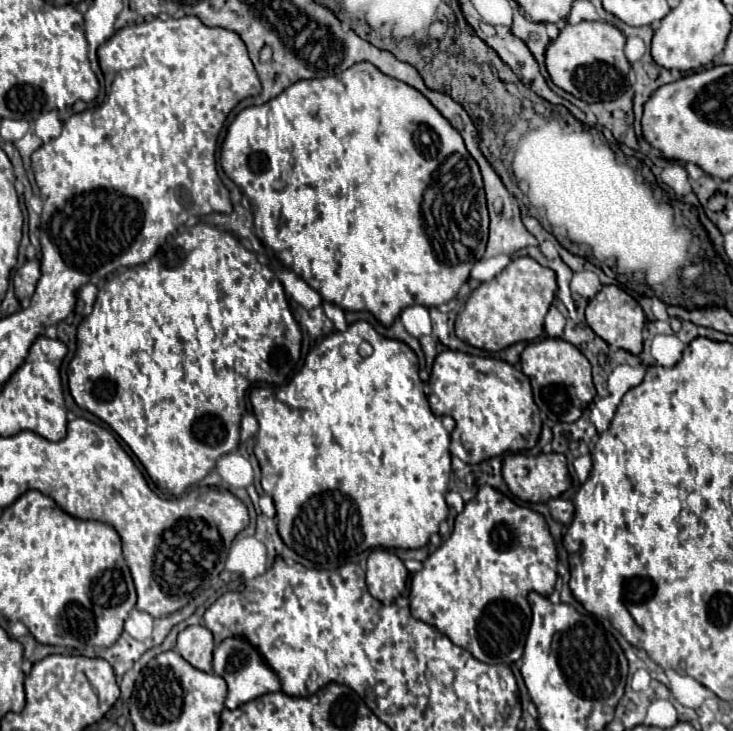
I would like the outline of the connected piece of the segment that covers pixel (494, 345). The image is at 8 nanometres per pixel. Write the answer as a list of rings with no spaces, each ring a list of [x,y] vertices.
[[[519,256],[493,280],[473,290],[455,320],[455,334],[459,340],[489,352],[499,352],[521,340],[535,340],[543,332],[543,318],[553,302],[555,290],[555,272],[551,268],[541,266],[531,256]]]

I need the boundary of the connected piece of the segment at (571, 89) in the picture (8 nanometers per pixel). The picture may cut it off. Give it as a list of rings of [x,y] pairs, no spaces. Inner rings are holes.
[[[597,20],[597,22],[579,22],[579,24],[565,24],[565,28],[561,30],[559,38],[553,40],[547,48],[547,72],[553,80],[555,86],[563,88],[565,92],[573,94],[575,98],[583,100],[583,102],[607,102],[607,100],[615,100],[619,98],[627,88],[629,88],[629,70],[631,64],[625,58],[625,42],[627,38],[623,36],[623,32],[619,28],[615,28],[609,22]]]

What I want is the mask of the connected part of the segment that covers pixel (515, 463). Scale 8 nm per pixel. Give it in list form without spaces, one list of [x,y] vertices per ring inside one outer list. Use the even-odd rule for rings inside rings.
[[[507,454],[503,458],[503,478],[511,490],[511,494],[523,502],[549,502],[551,498],[557,498],[563,494],[569,484],[571,476],[567,470],[567,460],[563,454],[537,454],[537,456],[525,456],[525,454]]]

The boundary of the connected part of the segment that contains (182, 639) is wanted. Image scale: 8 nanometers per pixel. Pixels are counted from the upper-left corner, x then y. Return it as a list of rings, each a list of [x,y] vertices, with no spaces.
[[[187,626],[177,636],[175,650],[197,670],[213,672],[211,668],[211,654],[213,654],[215,642],[213,634],[205,626]]]

